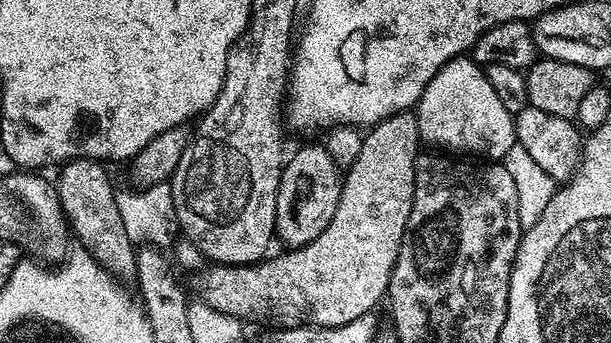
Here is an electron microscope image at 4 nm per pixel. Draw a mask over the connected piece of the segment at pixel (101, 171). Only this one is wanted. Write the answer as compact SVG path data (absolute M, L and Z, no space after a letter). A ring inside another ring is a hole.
M79 158L69 160L60 165L61 172L55 179L57 197L61 209L65 211L65 219L69 222L72 233L81 239L80 244L87 249L109 271L118 278L136 277L136 258L138 249L127 236L123 226L122 215L116 202L118 189L109 181L109 172L104 163L99 160Z

